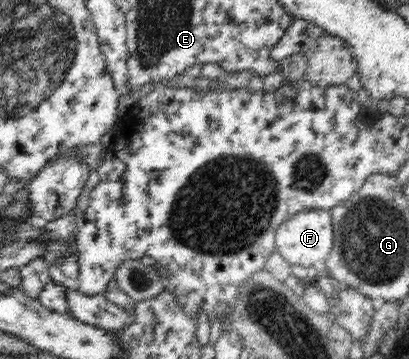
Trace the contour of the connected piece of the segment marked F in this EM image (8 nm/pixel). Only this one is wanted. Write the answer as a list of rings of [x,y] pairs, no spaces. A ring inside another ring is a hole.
[[[310,209],[296,213],[275,230],[274,243],[276,250],[291,269],[295,269],[304,276],[309,275],[310,272],[323,266],[334,246],[331,211]]]

